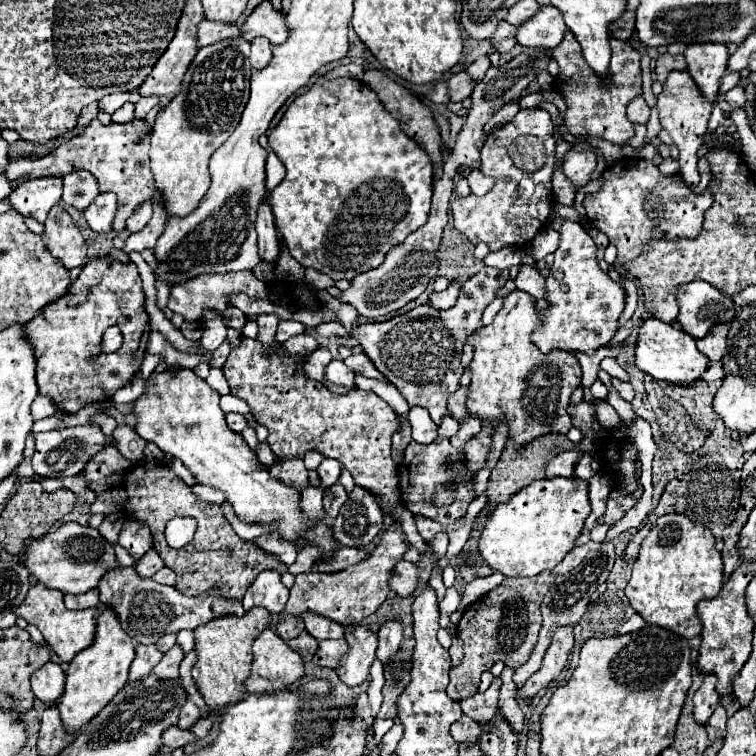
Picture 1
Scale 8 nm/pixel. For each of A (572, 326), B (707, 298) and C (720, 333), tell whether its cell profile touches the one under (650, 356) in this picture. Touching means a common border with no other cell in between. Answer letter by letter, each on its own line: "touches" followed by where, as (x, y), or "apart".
A: apart
B: touches (688, 334)
C: touches (701, 352)

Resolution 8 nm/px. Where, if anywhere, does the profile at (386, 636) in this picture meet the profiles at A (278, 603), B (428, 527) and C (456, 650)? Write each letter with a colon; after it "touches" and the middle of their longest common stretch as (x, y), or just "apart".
A: apart
B: apart
C: apart

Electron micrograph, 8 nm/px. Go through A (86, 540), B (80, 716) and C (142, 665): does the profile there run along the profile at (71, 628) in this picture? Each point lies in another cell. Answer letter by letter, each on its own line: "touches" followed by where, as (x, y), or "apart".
A: touches (48, 587)
B: touches (92, 641)
C: apart

